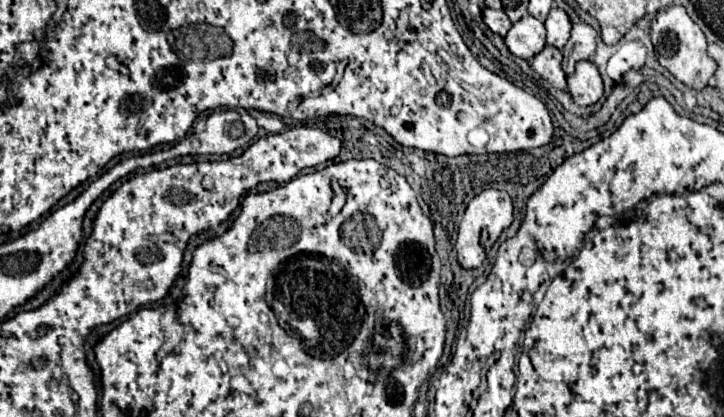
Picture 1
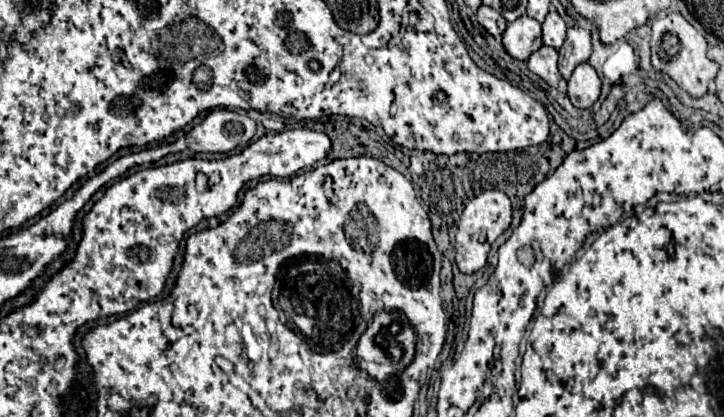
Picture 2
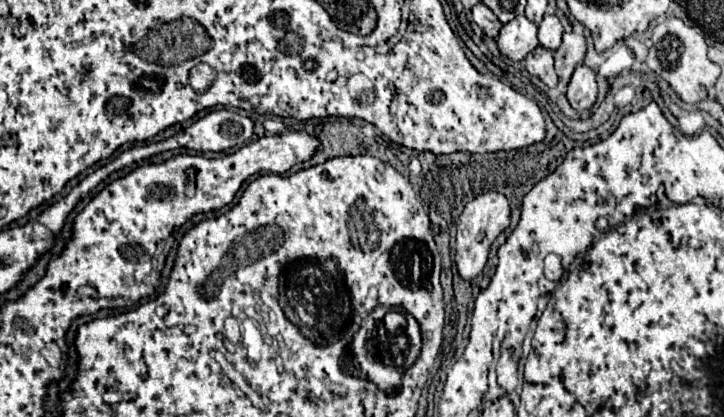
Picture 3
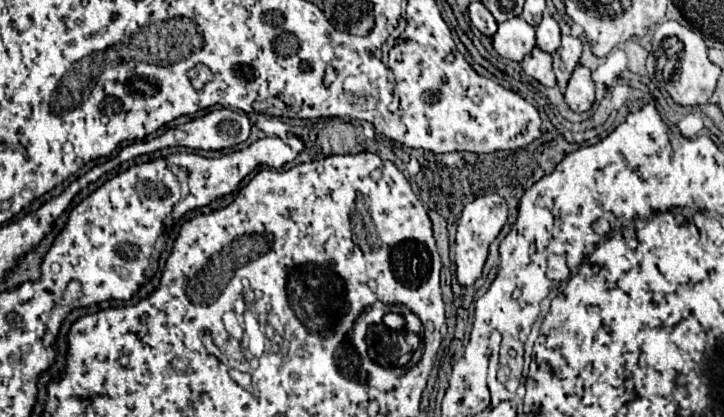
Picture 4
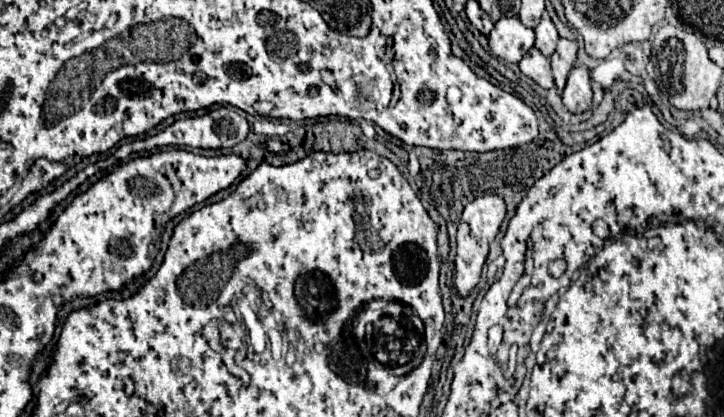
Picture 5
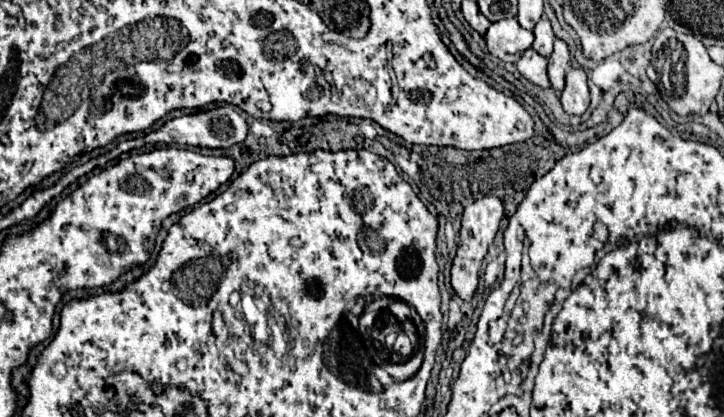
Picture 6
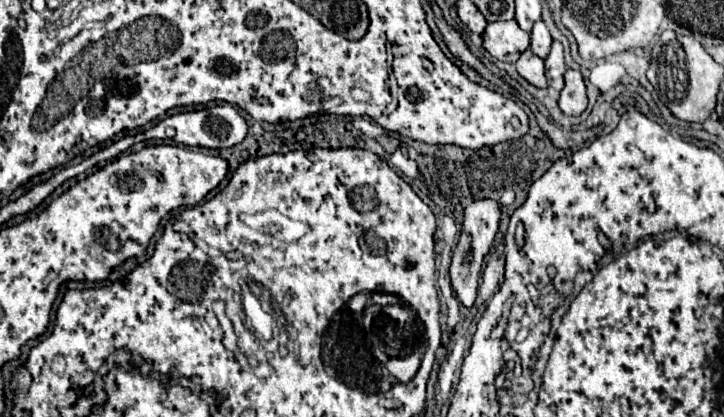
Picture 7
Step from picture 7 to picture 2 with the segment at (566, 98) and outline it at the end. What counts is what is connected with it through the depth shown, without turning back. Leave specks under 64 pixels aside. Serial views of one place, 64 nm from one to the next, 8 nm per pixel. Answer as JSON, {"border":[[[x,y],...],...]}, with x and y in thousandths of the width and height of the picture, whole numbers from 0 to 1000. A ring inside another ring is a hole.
{"border":[[[798,153],[785,192],[785,235],[798,264],[815,259],[829,230],[829,187],[815,153]]]}

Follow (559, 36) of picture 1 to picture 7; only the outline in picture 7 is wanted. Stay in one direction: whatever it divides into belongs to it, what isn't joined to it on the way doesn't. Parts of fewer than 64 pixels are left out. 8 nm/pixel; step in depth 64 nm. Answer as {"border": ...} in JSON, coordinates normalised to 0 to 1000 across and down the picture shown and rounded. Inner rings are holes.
{"border":[[[743,48],[732,77],[735,86],[735,101],[732,101],[732,120],[746,134],[746,139],[754,139],[757,125],[760,125],[760,106],[762,106],[762,91],[760,91],[760,77],[754,67],[754,58],[749,48]]]}

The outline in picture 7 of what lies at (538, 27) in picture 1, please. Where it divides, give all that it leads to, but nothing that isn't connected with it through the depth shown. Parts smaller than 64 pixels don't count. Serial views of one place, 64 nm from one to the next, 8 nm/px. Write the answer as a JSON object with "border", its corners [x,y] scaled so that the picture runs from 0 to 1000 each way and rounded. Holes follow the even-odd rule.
{"border":[[[713,48],[674,58],[666,96],[669,115],[693,149],[713,149],[718,129],[732,110],[732,82],[724,77]]]}

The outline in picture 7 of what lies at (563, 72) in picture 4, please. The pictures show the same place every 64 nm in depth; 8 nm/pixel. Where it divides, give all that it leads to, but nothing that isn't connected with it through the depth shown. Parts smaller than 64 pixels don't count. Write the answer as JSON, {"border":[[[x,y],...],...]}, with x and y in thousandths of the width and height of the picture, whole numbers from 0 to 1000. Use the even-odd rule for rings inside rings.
{"border":[[[765,101],[760,129],[754,134],[754,187],[757,187],[757,211],[762,221],[773,221],[779,211],[779,173],[782,173],[782,153],[779,153],[779,125],[776,125],[776,106]]]}

